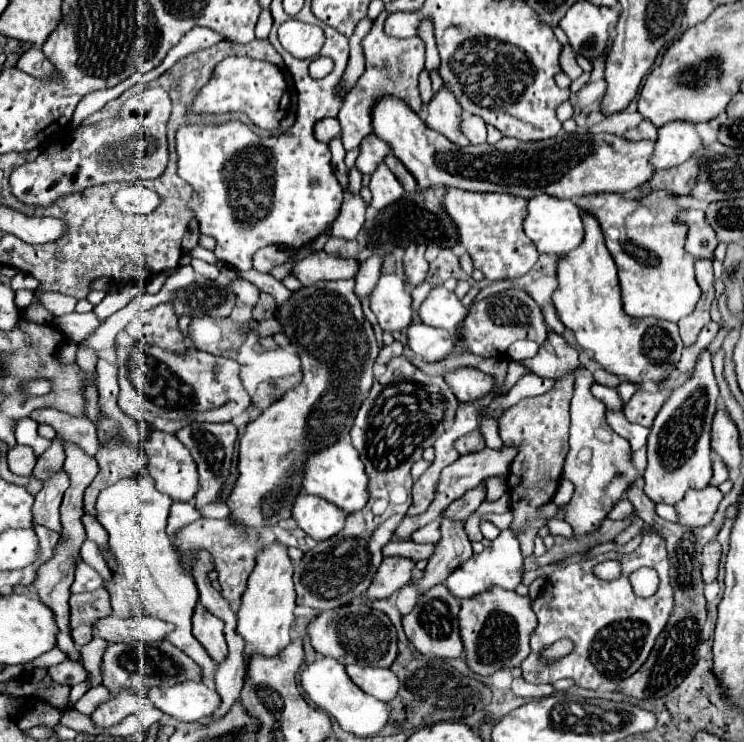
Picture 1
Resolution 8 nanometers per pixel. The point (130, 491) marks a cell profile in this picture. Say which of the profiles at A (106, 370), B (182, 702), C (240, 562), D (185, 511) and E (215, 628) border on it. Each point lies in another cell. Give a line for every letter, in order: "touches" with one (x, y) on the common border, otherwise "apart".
A: touches (112, 485)
B: touches (206, 683)
C: touches (177, 548)
D: touches (166, 525)
E: touches (197, 638)

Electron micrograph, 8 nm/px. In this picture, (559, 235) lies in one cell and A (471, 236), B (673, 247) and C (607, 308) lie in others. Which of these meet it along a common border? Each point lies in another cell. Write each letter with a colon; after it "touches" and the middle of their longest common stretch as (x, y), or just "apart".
A: touches (525, 232)
B: touches (576, 205)
C: touches (581, 240)

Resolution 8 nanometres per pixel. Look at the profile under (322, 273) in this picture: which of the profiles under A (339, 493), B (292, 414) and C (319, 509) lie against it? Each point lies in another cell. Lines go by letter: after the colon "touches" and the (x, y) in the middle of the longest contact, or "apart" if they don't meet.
A: apart
B: touches (328, 279)
C: apart

